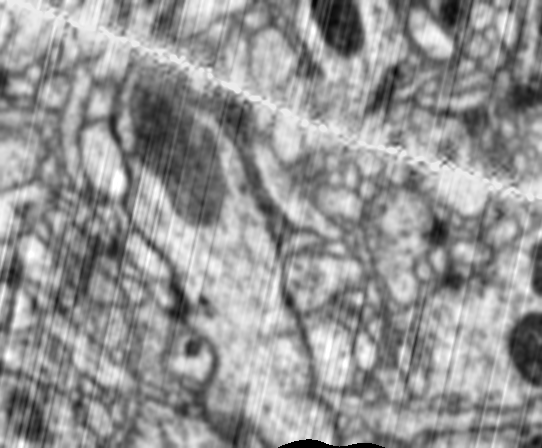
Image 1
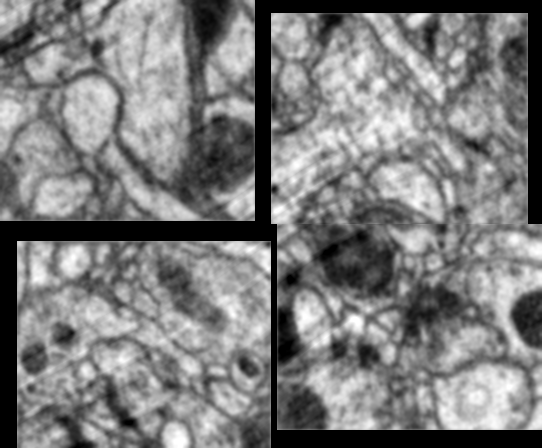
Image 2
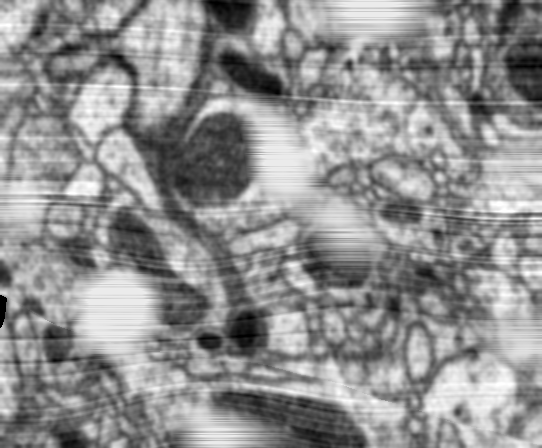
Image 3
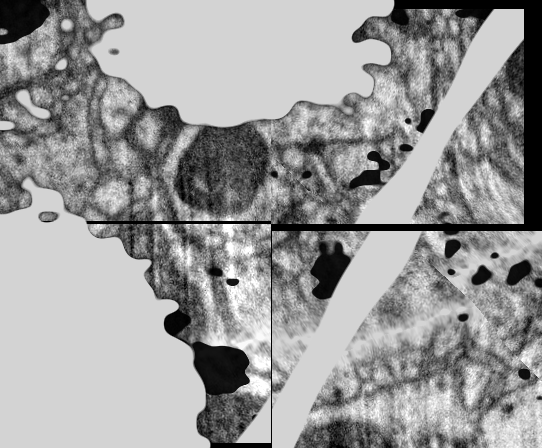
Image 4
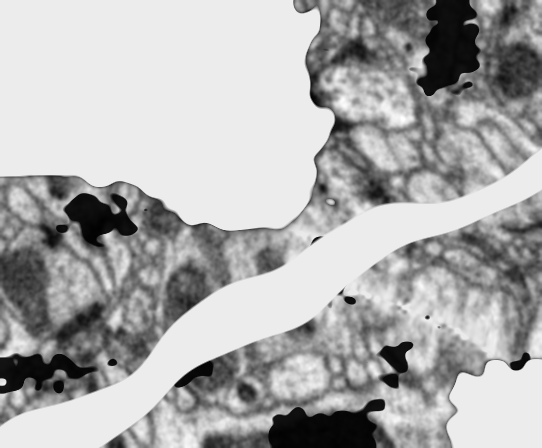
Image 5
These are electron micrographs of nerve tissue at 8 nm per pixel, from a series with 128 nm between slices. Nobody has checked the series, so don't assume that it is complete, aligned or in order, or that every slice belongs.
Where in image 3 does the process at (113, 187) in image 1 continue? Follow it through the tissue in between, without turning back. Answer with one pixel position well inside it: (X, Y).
(103, 105)

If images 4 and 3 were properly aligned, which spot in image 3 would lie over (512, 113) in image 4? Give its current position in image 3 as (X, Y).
(527, 128)

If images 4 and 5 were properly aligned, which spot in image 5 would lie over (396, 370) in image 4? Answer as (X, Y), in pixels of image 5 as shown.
(377, 367)

